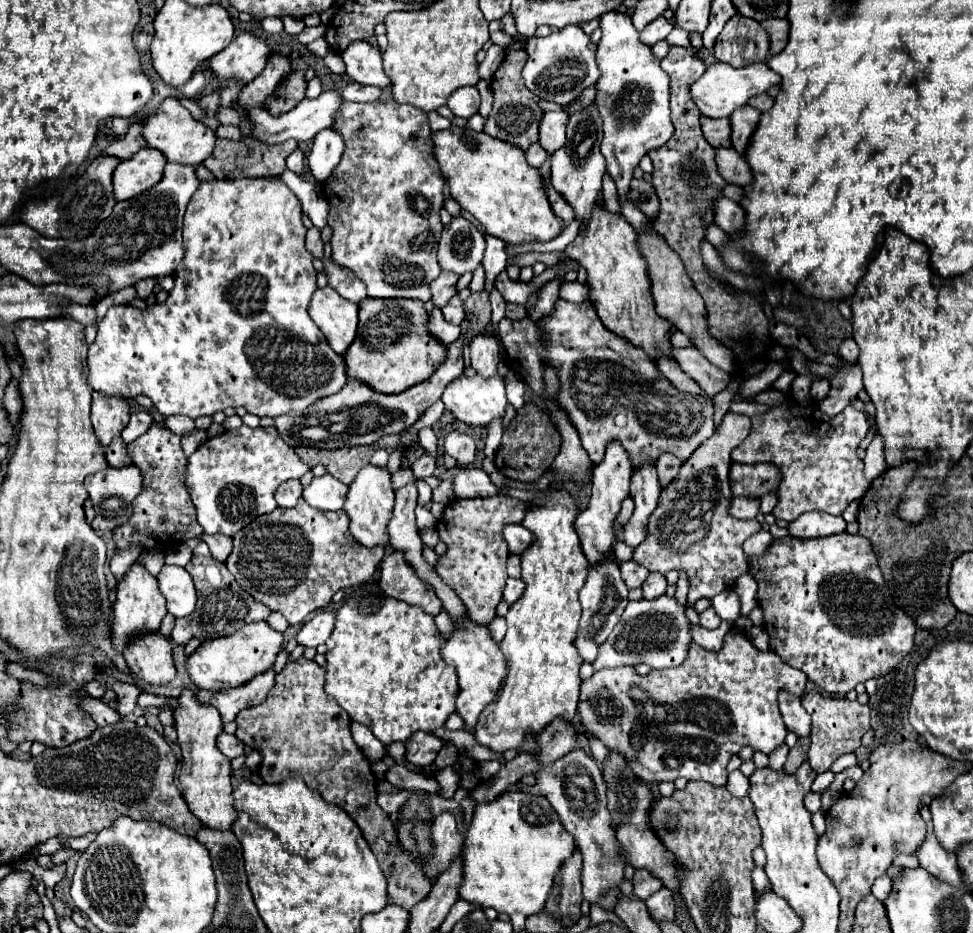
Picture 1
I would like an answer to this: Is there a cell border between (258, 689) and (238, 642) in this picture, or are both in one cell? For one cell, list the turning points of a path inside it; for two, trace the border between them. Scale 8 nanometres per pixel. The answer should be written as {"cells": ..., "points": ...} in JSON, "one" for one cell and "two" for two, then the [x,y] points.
{"cells":"two","points":[[198,689],[225,691],[228,688],[240,687],[242,684],[247,684],[250,680],[255,679],[262,672],[272,669]]}

